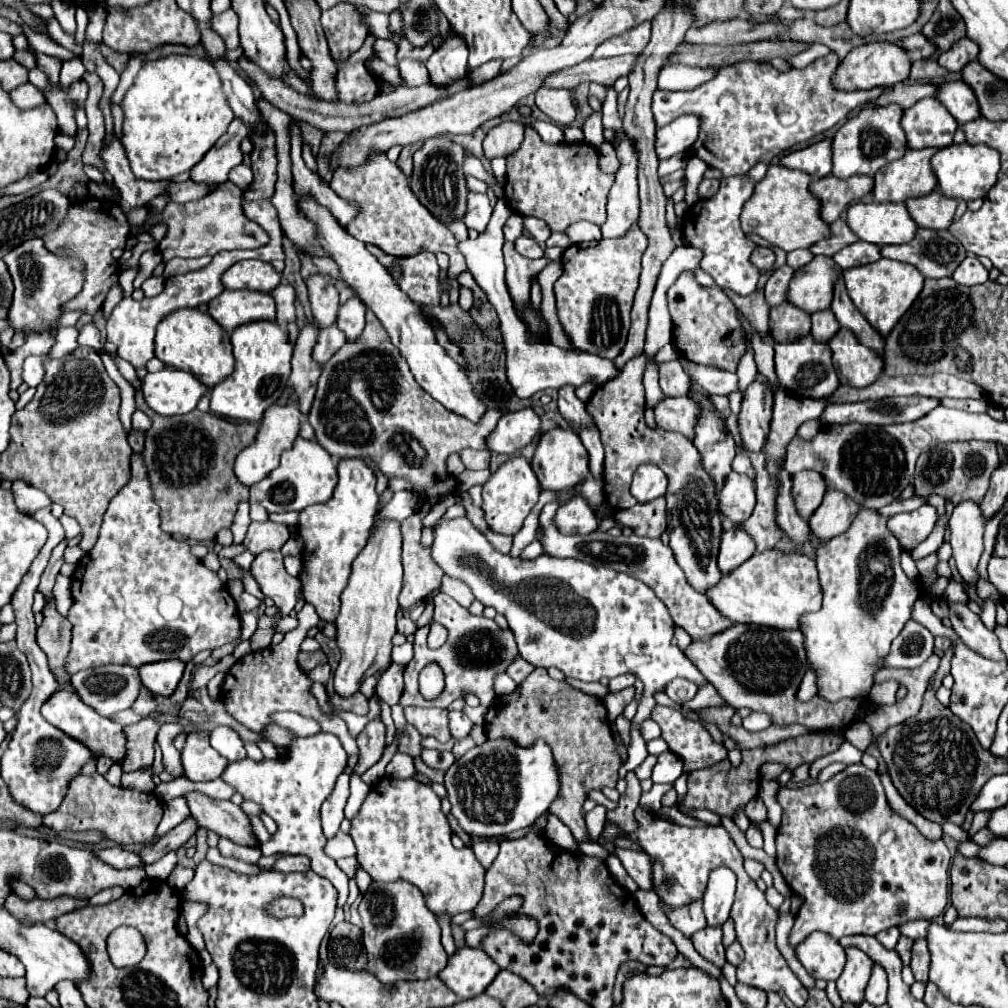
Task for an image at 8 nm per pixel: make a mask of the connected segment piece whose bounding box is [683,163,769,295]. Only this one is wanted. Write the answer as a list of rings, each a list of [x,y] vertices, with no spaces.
[[[757,163],[753,169],[749,169],[749,173],[741,177],[723,177],[719,191],[711,199],[701,201],[701,207],[699,203],[693,205],[691,211],[687,213],[687,221],[693,221],[695,231],[685,231],[685,225],[683,225],[683,233],[689,245],[699,247],[705,253],[701,259],[701,269],[707,271],[719,287],[727,287],[739,295],[751,295],[757,289],[757,281],[759,281],[759,271],[749,261],[749,255],[755,249],[755,243],[749,241],[741,231],[739,215],[745,201],[751,197],[753,187],[765,177],[767,167],[769,167],[767,163]]]

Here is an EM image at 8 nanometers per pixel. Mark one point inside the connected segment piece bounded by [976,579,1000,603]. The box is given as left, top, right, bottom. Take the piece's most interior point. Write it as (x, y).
(986, 589)

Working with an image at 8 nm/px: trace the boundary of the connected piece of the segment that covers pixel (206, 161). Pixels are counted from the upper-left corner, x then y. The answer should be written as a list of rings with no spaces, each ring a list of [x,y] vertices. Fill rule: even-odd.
[[[233,119],[229,129],[219,137],[217,145],[213,145],[213,149],[209,149],[209,153],[191,169],[191,179],[205,183],[227,181],[227,173],[243,161],[241,141],[247,135],[249,133],[243,121]]]

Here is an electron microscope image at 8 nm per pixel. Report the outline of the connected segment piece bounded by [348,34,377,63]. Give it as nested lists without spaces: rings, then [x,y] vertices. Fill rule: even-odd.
[[[368,34],[362,47],[349,57],[349,63],[356,63],[357,61],[366,61],[373,57],[372,55],[375,54],[373,44],[376,39],[377,38],[375,36]]]

